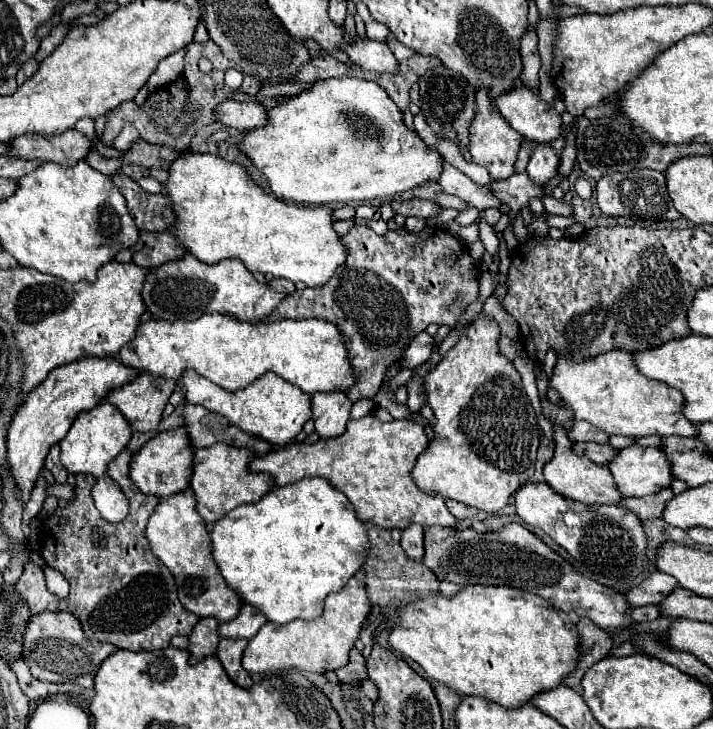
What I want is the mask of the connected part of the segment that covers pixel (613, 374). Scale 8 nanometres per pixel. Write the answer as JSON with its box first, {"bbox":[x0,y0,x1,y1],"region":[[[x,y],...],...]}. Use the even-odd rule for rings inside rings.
{"bbox":[550,351,696,437],"region":[[[610,351],[602,353],[584,361],[576,361],[568,355],[558,355],[558,361],[552,369],[550,375],[550,387],[558,391],[562,403],[574,411],[574,419],[586,421],[600,431],[608,435],[628,435],[628,437],[640,437],[640,435],[680,435],[680,437],[694,437],[696,425],[692,425],[684,415],[682,415],[682,405],[684,397],[680,395],[678,389],[668,387],[662,381],[648,379],[638,373],[638,369],[632,363],[632,353],[624,351]]]}

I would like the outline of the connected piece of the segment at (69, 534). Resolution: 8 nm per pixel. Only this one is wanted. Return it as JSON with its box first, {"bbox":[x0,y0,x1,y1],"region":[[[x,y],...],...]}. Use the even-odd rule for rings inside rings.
{"bbox":[14,451,200,651],"region":[[[122,451],[108,463],[106,469],[106,475],[120,485],[122,493],[130,501],[130,513],[124,521],[108,523],[100,517],[92,501],[96,477],[82,473],[76,477],[74,499],[42,521],[38,535],[40,555],[48,567],[58,569],[66,577],[70,583],[70,595],[66,599],[52,595],[46,589],[42,569],[28,563],[14,589],[22,595],[30,613],[68,611],[76,615],[88,639],[112,643],[114,647],[128,651],[156,651],[168,647],[170,637],[174,635],[190,635],[200,617],[190,615],[190,611],[180,605],[172,573],[150,553],[146,545],[144,529],[148,517],[158,505],[158,499],[136,491],[136,485],[128,479],[130,457],[130,451]]]}

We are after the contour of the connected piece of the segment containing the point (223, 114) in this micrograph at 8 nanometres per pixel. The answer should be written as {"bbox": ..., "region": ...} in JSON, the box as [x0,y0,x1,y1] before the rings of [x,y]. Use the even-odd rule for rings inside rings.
{"bbox":[214,101,266,131],"region":[[[222,101],[220,107],[214,111],[214,117],[224,127],[234,127],[238,131],[250,131],[254,127],[266,125],[266,109],[256,101]]]}

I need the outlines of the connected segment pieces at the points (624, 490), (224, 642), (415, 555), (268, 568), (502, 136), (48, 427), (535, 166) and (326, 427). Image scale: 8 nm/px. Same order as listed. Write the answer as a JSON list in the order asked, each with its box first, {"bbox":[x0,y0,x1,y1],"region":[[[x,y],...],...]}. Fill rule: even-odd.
[{"bbox":[608,445,670,497],"region":[[[630,445],[608,465],[622,497],[644,497],[670,485],[670,463],[660,447]]]},{"bbox":[216,639,252,689],"region":[[[220,639],[218,651],[216,651],[216,657],[220,659],[228,677],[242,689],[252,687],[252,677],[240,665],[240,659],[242,659],[246,645],[248,645],[246,639]]]},{"bbox":[400,525,424,561],"region":[[[410,525],[408,529],[402,531],[402,539],[400,539],[402,549],[406,551],[406,555],[414,561],[422,561],[424,557],[424,545],[422,545],[422,527],[420,525]]]},{"bbox":[210,477,370,625],"region":[[[306,477],[284,487],[274,487],[260,501],[232,509],[212,525],[210,541],[214,563],[226,585],[234,589],[244,603],[252,605],[276,625],[320,617],[326,595],[340,591],[348,583],[362,567],[370,549],[366,525],[356,519],[350,501],[320,477]]]},{"bbox":[470,87,522,179],"region":[[[486,87],[476,93],[476,105],[478,113],[474,123],[470,125],[470,155],[474,163],[488,169],[492,179],[508,179],[510,175],[514,175],[514,163],[522,145],[522,135],[518,135],[518,131],[514,131],[510,123],[506,123],[506,119],[492,109]]]},{"bbox":[6,357,138,505],"region":[[[116,357],[110,359],[80,359],[76,363],[58,367],[50,371],[48,379],[40,383],[26,399],[24,405],[18,407],[6,435],[6,459],[10,475],[16,483],[16,495],[22,505],[28,503],[32,489],[36,485],[36,479],[40,475],[40,469],[44,467],[44,459],[48,455],[48,449],[52,443],[58,443],[74,423],[76,415],[80,411],[90,411],[96,407],[106,391],[112,391],[118,385],[124,385],[132,381],[138,373],[124,363],[120,363]]]},{"bbox":[526,143,558,187],"region":[[[540,143],[530,157],[526,173],[530,179],[534,179],[534,183],[538,183],[538,187],[544,187],[548,181],[558,177],[558,163],[558,155],[550,147]]]},{"bbox":[312,391,350,437],"region":[[[326,391],[312,395],[312,413],[320,437],[336,437],[346,431],[350,399],[342,391]]]}]

